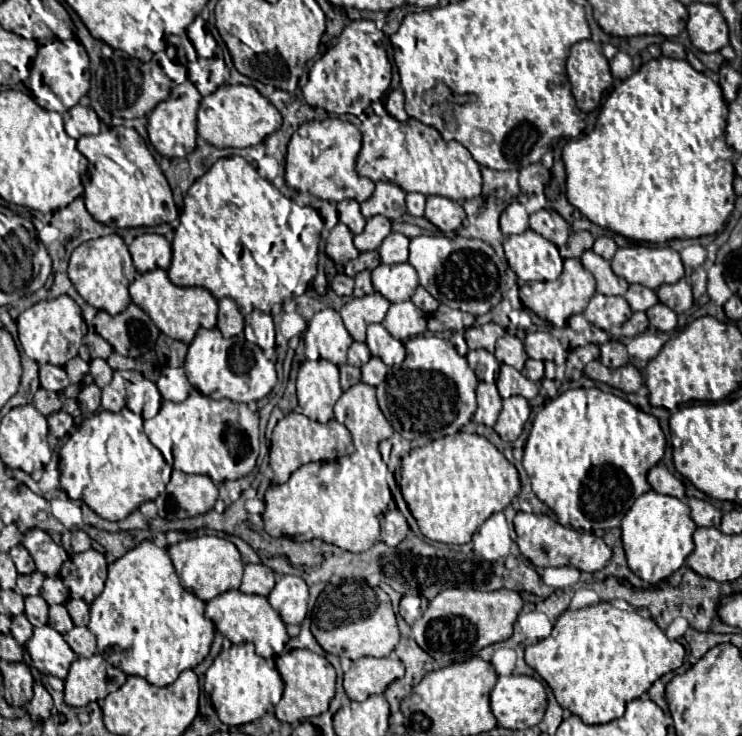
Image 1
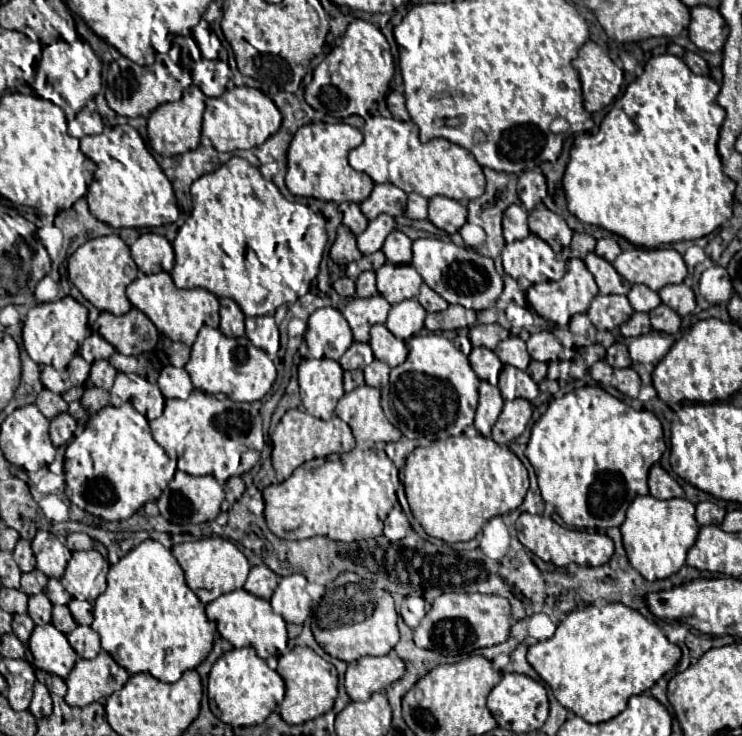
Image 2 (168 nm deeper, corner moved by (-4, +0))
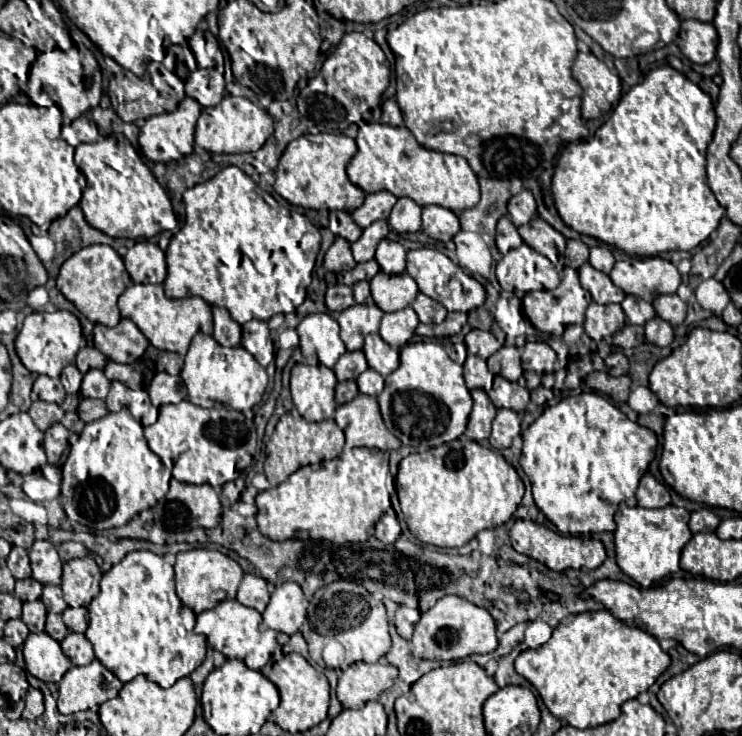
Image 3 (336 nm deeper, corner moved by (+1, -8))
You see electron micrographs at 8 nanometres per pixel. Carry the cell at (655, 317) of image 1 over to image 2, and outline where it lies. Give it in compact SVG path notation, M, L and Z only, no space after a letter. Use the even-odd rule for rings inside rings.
M665 304L651 310L649 316L651 316L653 330L659 330L659 332L665 332L665 334L677 334L679 332L681 318L679 318L679 314L675 310L667 308Z

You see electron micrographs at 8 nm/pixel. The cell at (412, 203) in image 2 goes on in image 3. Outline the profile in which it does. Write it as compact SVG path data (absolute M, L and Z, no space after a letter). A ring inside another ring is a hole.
M398 198L396 206L390 212L388 224L400 234L418 232L420 226L422 226L420 212L422 212L422 208L412 198Z

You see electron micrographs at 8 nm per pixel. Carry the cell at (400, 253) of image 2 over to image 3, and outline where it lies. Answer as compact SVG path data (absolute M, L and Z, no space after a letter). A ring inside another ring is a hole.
M382 240L376 248L376 262L386 274L402 274L406 270L406 250L402 244L392 240Z

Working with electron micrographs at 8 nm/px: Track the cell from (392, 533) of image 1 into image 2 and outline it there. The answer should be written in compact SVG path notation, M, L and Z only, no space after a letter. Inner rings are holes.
M391 510L389 516L385 518L385 536L395 542L401 540L409 530L409 520L401 510Z

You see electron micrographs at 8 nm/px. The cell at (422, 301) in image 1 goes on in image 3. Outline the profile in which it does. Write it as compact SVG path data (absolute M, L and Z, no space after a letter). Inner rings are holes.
M422 292L416 296L412 308L416 310L416 314L418 314L422 324L440 324L446 318L446 314L448 314L448 310L440 302L428 298Z

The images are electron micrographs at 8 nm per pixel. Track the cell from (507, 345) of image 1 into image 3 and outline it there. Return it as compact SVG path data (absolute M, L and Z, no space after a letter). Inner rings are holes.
M502 346L488 358L487 365L492 374L504 376L510 382L516 382L522 376L520 350L516 346Z

